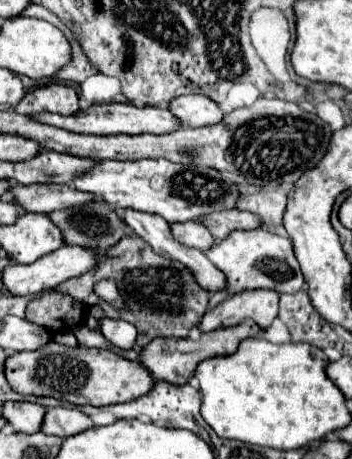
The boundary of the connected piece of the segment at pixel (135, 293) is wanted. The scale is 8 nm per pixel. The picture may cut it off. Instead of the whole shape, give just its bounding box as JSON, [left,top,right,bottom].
[55,236,209,346]

